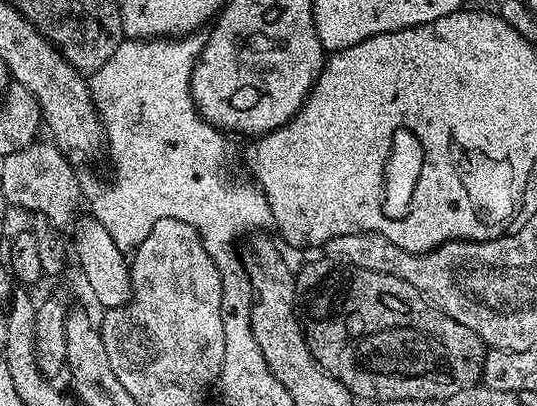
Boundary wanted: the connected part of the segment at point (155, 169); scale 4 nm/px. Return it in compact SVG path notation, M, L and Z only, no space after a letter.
M199 34L150 40L127 38L117 46L117 50L113 50L113 54L101 67L90 73L91 97L99 112L105 152L107 148L115 163L115 181L112 184L91 184L88 188L86 185L85 196L91 199L90 215L99 220L105 230L109 230L109 238L113 238L124 254L138 248L149 230L153 230L153 222L161 222L161 218L177 218L191 224L193 230L199 232L209 258L213 258L221 274L221 310L224 319L239 320L245 309L243 290L252 289L251 280L241 261L240 249L237 244L235 248L231 240L211 240L211 232L203 225L202 218L213 218L213 230L219 234L226 230L227 224L255 224L262 216L270 217L271 207L258 187L234 188L226 180L223 167L227 164L228 137L195 109L191 97L191 75L203 49L203 42L204 37Z

